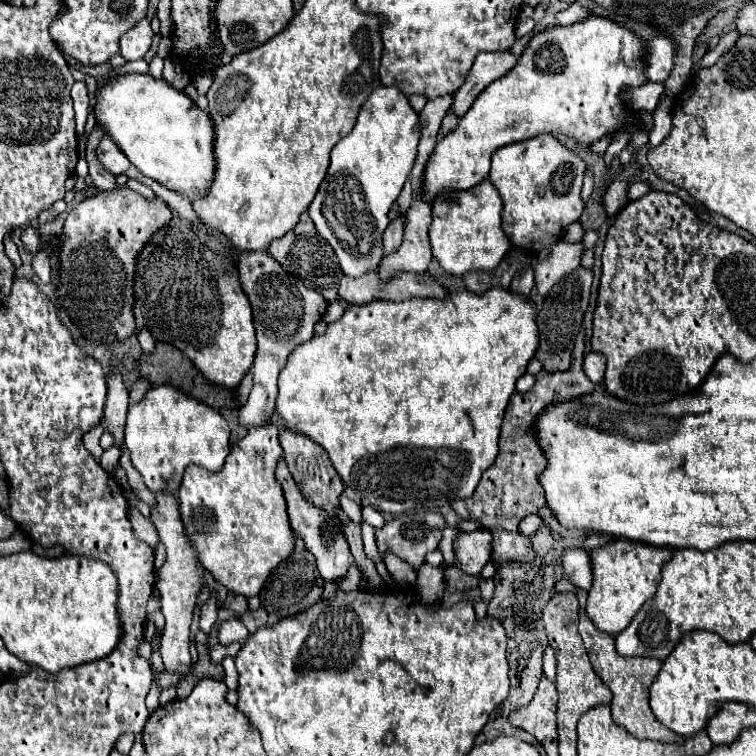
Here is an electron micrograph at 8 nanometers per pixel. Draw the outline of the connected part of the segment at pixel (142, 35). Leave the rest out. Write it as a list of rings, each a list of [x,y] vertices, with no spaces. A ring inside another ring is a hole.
[[[143,18],[121,36],[121,56],[125,60],[141,60],[151,48],[151,40],[153,40],[151,24],[147,18]]]

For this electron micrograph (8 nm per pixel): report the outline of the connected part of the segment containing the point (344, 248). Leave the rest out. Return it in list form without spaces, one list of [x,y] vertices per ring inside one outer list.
[[[379,86],[367,96],[365,104],[361,106],[353,130],[345,136],[345,140],[339,140],[339,144],[331,150],[331,164],[329,164],[327,176],[321,182],[317,196],[313,198],[307,212],[317,232],[333,246],[339,258],[341,270],[351,278],[359,278],[361,274],[375,270],[381,264],[381,258],[383,258],[381,256],[381,236],[389,224],[387,212],[391,204],[397,200],[415,164],[419,130],[421,130],[419,114],[413,110],[407,96],[395,86]]]

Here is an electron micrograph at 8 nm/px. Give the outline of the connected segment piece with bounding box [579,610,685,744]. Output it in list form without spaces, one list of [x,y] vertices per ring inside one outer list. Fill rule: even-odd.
[[[579,610],[579,634],[583,638],[583,644],[587,648],[589,660],[597,672],[597,676],[611,688],[613,692],[613,700],[611,700],[611,714],[613,720],[621,726],[625,726],[633,736],[641,738],[641,740],[655,740],[655,742],[675,742],[675,744],[683,744],[685,738],[681,738],[679,734],[671,732],[669,728],[665,728],[655,714],[649,708],[649,686],[651,680],[655,680],[659,668],[661,668],[661,660],[657,658],[645,658],[645,656],[621,656],[615,650],[615,638],[611,634],[605,634],[601,630],[597,630],[593,626],[593,622],[589,620],[589,616],[585,614],[585,610]]]

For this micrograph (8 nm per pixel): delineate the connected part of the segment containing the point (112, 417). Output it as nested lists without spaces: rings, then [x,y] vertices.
[[[113,372],[107,380],[107,402],[105,402],[105,424],[115,434],[115,444],[121,446],[123,442],[123,428],[129,404],[129,392],[121,382],[119,372]]]

